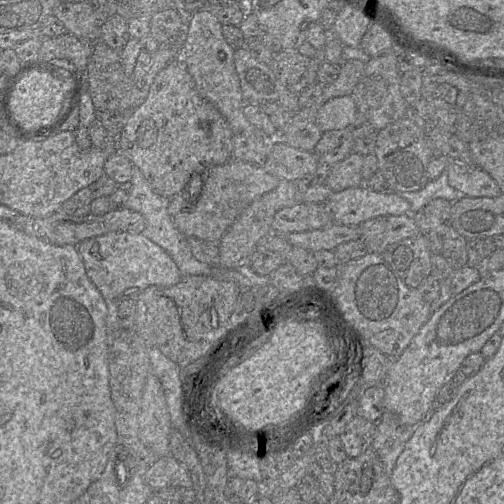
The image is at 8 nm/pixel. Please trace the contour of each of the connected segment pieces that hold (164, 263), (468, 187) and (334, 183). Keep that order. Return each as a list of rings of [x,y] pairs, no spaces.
[[[128,231],[111,232],[86,239],[80,242],[77,245],[77,248],[89,279],[101,292],[106,302],[106,322],[111,321],[109,318],[112,318],[112,320],[118,320],[118,307],[124,298],[135,298],[141,291],[152,285],[163,287],[174,286],[183,278],[183,275],[170,255],[162,247],[148,239],[142,233],[133,233]]]
[[[450,160],[447,166],[449,184],[468,197],[497,197],[502,192],[496,181],[483,169]]]
[[[351,152],[342,161],[331,166],[325,184],[332,192],[340,192],[363,182],[362,169],[365,157]]]

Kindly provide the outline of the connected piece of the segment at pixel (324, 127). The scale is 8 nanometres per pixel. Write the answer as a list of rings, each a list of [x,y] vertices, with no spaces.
[[[352,95],[335,97],[319,108],[316,123],[323,133],[341,130],[354,123],[357,114],[358,110]]]

